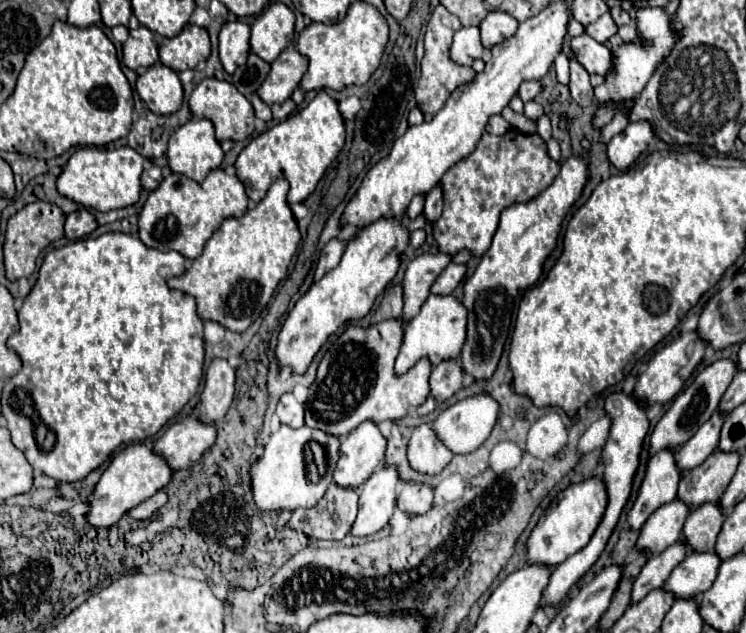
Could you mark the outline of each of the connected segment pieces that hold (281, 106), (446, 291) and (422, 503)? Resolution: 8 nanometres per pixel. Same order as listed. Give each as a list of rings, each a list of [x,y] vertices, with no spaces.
[[[286,99],[284,103],[276,103],[272,105],[272,115],[276,121],[284,121],[292,111],[296,109],[296,103],[292,99]]]
[[[450,263],[450,265],[434,279],[434,283],[432,283],[432,287],[430,287],[430,293],[434,293],[434,295],[450,295],[450,293],[458,287],[458,283],[462,281],[464,273],[466,273],[466,265]]]
[[[404,483],[402,489],[400,489],[400,493],[398,493],[396,507],[400,511],[410,513],[412,517],[424,515],[432,507],[432,489],[428,485]]]

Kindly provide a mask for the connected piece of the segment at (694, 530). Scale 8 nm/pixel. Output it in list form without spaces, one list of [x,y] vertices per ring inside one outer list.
[[[704,503],[694,507],[684,525],[684,539],[694,551],[712,551],[726,521],[726,511],[720,503]]]

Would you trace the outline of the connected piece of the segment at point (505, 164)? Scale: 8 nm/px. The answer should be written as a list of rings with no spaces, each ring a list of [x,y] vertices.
[[[516,131],[500,137],[484,133],[476,151],[460,161],[460,165],[448,169],[440,181],[444,211],[432,227],[438,251],[456,255],[462,249],[468,249],[472,257],[482,257],[498,227],[502,209],[538,197],[554,181],[558,171],[560,165],[550,159],[546,143],[538,133],[526,135]]]

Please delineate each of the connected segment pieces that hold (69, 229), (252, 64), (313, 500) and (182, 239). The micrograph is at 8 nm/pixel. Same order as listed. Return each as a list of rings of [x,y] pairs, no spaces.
[[[78,209],[74,213],[70,213],[66,217],[66,223],[64,223],[64,235],[66,239],[74,241],[74,239],[82,239],[86,235],[90,235],[94,229],[98,227],[96,219],[86,211],[86,209]]]
[[[250,53],[246,65],[242,65],[240,69],[236,69],[236,73],[232,75],[232,83],[234,83],[234,87],[242,95],[250,97],[262,85],[262,81],[266,79],[268,71],[270,71],[270,65],[266,61],[262,61],[260,57],[256,57],[254,53]]]
[[[282,425],[264,447],[264,453],[250,465],[250,489],[260,511],[294,511],[300,507],[314,507],[332,483],[332,469],[336,467],[340,441],[328,437],[318,429],[292,429]]]
[[[212,169],[202,183],[196,183],[184,175],[170,173],[148,195],[138,215],[138,237],[150,249],[178,251],[188,259],[196,259],[220,223],[228,217],[242,217],[246,207],[248,197],[236,175],[228,175],[222,169]]]

